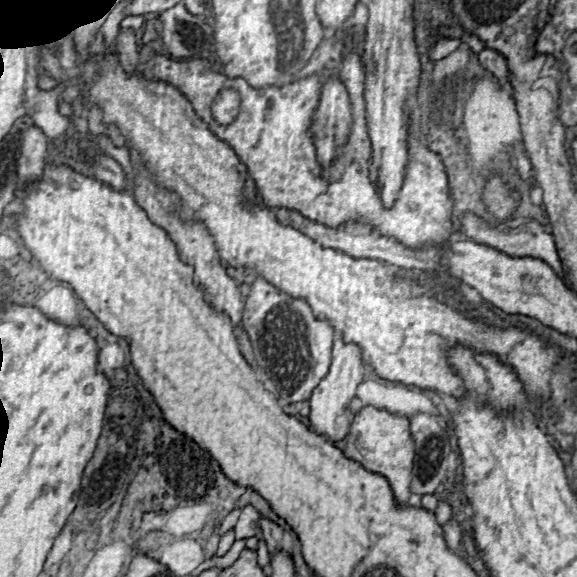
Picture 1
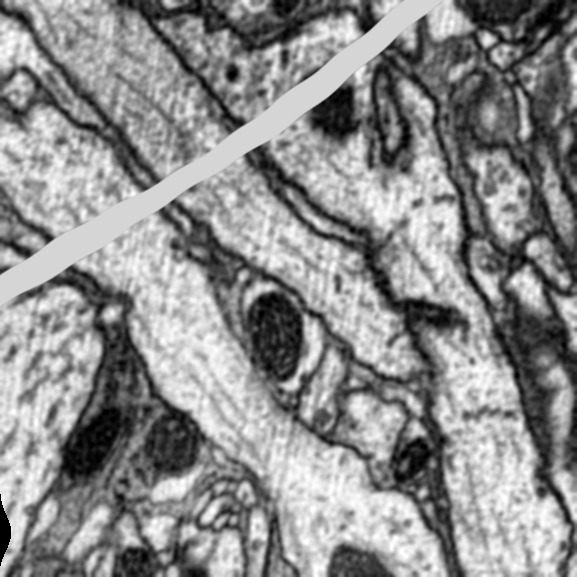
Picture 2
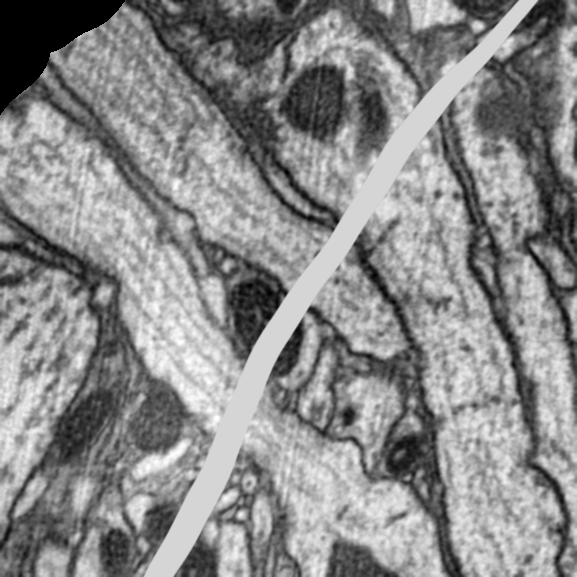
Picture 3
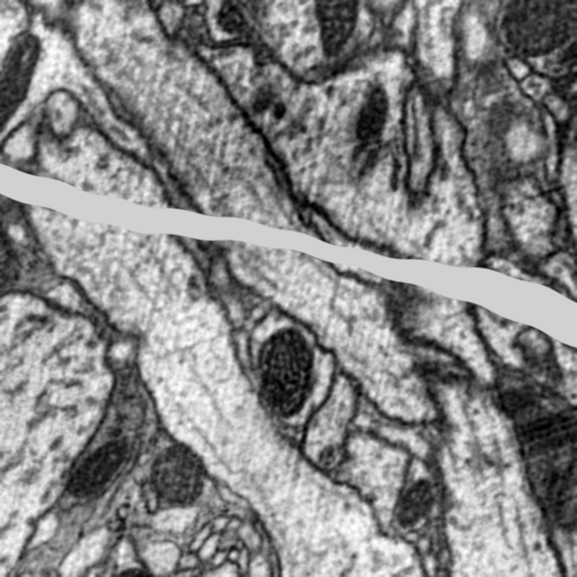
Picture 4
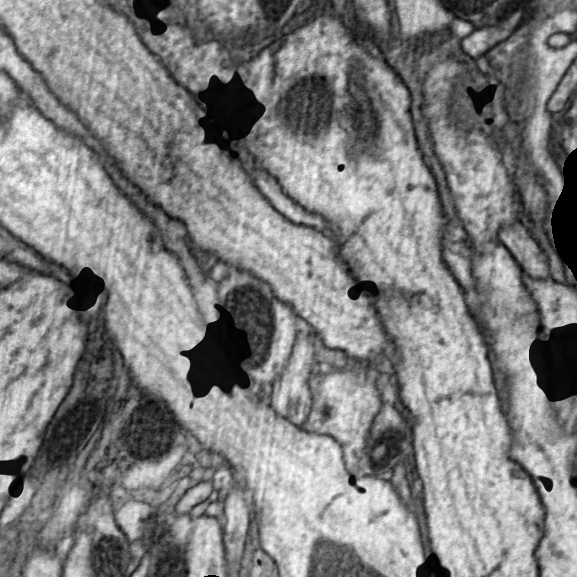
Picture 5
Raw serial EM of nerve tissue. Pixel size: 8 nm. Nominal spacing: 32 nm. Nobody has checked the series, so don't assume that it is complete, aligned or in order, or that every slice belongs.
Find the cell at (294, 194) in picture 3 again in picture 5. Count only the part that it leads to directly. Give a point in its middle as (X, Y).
(275, 195)

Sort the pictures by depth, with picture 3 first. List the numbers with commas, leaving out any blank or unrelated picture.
3, 5, 2, 4, 1

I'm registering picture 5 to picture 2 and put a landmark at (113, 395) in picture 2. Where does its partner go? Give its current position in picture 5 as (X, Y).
(89, 388)

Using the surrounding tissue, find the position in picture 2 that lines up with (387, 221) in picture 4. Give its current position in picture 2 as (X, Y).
(363, 198)

